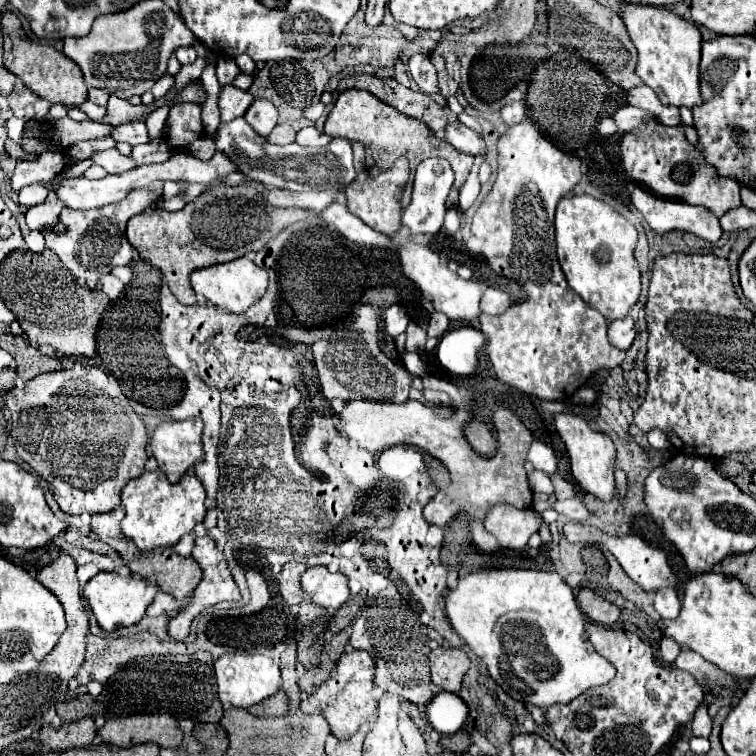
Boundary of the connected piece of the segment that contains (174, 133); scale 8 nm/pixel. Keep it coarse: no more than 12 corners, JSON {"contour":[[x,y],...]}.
{"contour":[[200,104],[172,106],[168,146],[190,146],[202,136]]}

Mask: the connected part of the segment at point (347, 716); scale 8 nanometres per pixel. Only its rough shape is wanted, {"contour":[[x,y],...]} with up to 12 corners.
{"contour":[[342,654],[302,702],[348,740],[376,712],[374,658]]}

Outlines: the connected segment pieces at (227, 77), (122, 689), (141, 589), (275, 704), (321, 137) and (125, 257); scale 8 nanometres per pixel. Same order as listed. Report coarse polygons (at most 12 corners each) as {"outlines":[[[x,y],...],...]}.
{"outlines":[[[220,58],[216,76],[220,86],[240,74],[234,58]],[[210,652],[122,666],[62,722],[168,712],[218,724]],[[98,572],[84,598],[106,632],[138,624],[158,586]],[[278,690],[272,698],[250,706],[250,714],[286,716],[288,696]],[[312,126],[298,130],[296,144],[318,146],[328,144],[330,136]],[[160,186],[132,190],[122,202],[68,210],[46,230],[62,262],[128,266],[134,248],[126,222],[148,210]]]}

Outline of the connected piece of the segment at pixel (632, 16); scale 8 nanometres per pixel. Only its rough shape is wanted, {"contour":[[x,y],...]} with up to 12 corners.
{"contour":[[622,4],[636,74],[662,104],[700,98],[702,34],[666,8]]}

